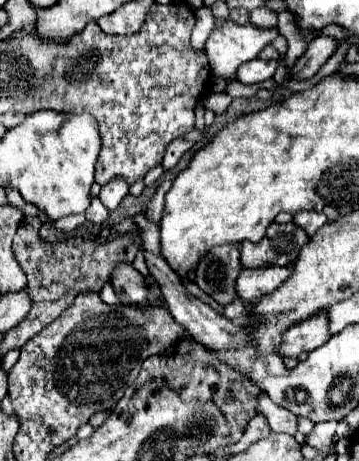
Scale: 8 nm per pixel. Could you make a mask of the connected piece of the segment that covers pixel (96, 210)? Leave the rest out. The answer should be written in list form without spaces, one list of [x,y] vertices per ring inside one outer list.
[[[92,197],[92,203],[86,211],[86,219],[92,221],[92,223],[98,223],[98,225],[104,225],[106,219],[108,219],[108,209],[102,205],[102,201],[98,197]]]

